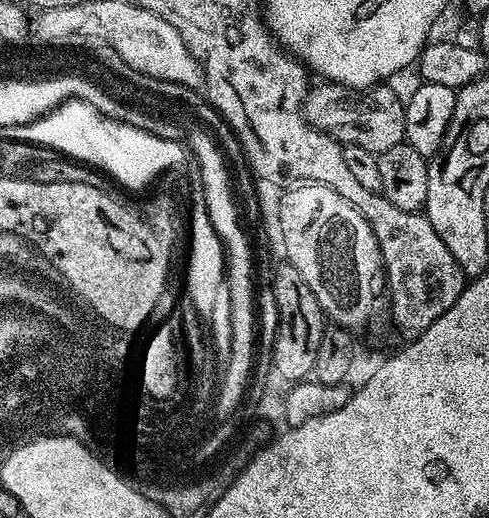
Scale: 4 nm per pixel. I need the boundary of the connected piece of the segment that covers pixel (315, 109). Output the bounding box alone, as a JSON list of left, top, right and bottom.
[301,81,406,153]

